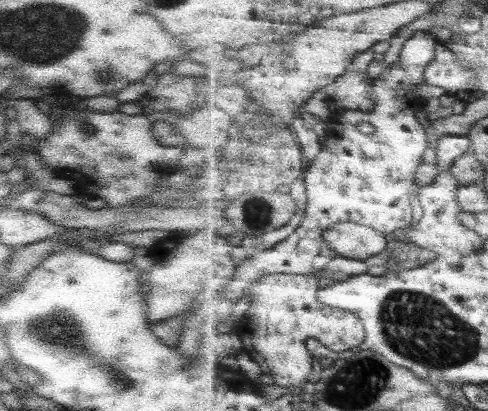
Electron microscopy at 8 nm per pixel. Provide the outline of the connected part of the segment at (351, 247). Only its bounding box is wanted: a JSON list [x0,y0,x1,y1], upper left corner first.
[325,223,389,260]

